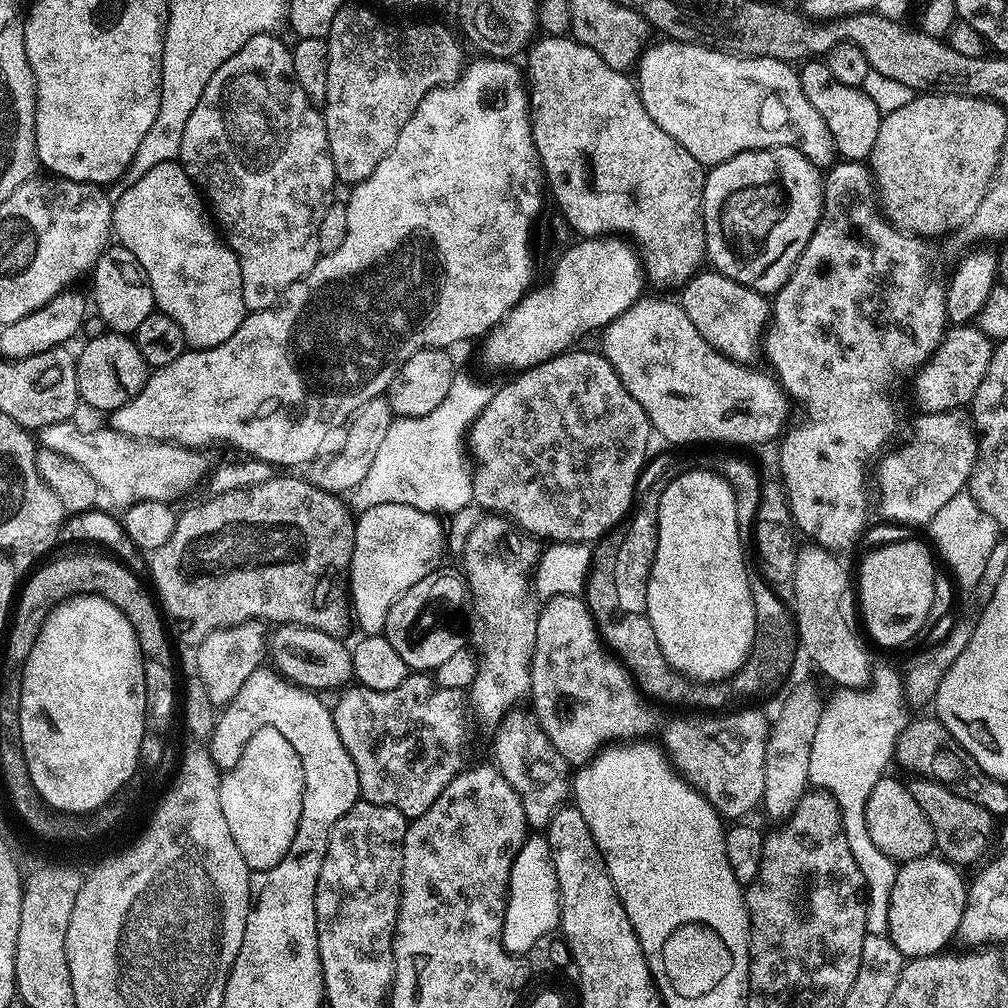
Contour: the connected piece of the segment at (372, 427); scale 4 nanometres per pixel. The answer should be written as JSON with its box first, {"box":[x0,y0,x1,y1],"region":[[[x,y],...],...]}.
{"box":[306,396,393,493],"region":[[[375,396],[370,402],[363,404],[343,429],[344,437],[340,440],[340,448],[334,449],[325,460],[315,458],[308,461],[306,478],[314,486],[327,492],[351,493],[352,489],[358,486],[358,482],[362,482],[362,478],[366,478],[366,474],[370,471],[370,466],[378,455],[378,446],[382,443],[382,438],[386,438],[386,430],[390,430],[393,419],[392,407],[388,405],[384,396]]]}

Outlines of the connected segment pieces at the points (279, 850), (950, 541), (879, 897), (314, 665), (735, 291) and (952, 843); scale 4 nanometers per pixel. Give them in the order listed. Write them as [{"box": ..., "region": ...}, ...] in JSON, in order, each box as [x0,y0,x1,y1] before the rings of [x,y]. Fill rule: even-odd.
[{"box":[219,729,302,873],"region":[[[266,729],[266,732],[258,734],[256,738],[250,737],[241,748],[239,758],[221,777],[219,802],[222,805],[222,814],[225,815],[234,842],[237,843],[249,871],[257,873],[272,869],[289,852],[297,834],[300,794],[280,794],[280,790],[284,788],[286,792],[288,790],[300,792],[300,786],[302,786],[300,766],[292,752],[292,747],[273,729]],[[276,784],[278,784],[278,794],[276,794]]]},{"box":[926,490,998,590],"region":[[[965,490],[954,494],[954,498],[950,498],[950,502],[946,502],[946,506],[938,510],[938,514],[934,514],[932,521],[926,525],[926,532],[935,555],[948,563],[953,578],[964,590],[971,590],[974,582],[982,578],[982,570],[986,570],[990,550],[994,550],[998,539],[998,529],[990,514],[983,512],[978,502],[974,502],[972,495]]]},{"box":[808,680,900,936],"region":[[[880,680],[880,688],[876,688],[876,692],[869,692],[866,687],[864,690],[868,696],[856,696],[859,688],[844,687],[844,696],[840,696],[836,704],[823,705],[828,709],[828,716],[823,716],[824,728],[818,728],[820,736],[814,734],[814,742],[810,746],[808,779],[819,789],[831,792],[838,802],[846,842],[864,871],[868,935],[883,936],[888,931],[888,903],[898,864],[874,846],[870,830],[866,830],[866,802],[870,798],[870,790],[874,790],[885,775],[884,767],[893,763],[896,740],[900,736],[896,733],[896,724],[900,724],[900,708],[896,708],[896,696],[892,696],[892,692],[884,696],[884,680]]]},{"box":[270,626,353,690],"region":[[[280,626],[275,629],[276,633],[270,636],[270,656],[276,659],[275,667],[287,679],[309,690],[340,690],[353,679],[352,653],[349,645],[338,636],[331,636],[322,630],[313,628],[301,628],[299,626]]]},{"box":[678,270,770,365],"region":[[[701,270],[679,289],[678,303],[686,310],[686,318],[694,322],[694,330],[698,330],[714,350],[746,365],[761,355],[762,341],[770,323],[770,300],[765,293],[742,286],[721,272]]]},{"box":[908,778,997,866],"region":[[[916,778],[908,784],[910,794],[914,794],[914,802],[918,802],[922,814],[926,814],[930,822],[930,830],[934,830],[935,851],[949,864],[963,866],[989,855],[988,847],[996,836],[997,817],[990,814],[978,802],[970,802],[958,794],[954,794],[945,784],[933,780]]]}]

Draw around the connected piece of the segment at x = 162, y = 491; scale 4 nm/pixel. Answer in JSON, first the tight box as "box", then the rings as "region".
{"box":[39,422,204,506],"region":[[[54,422],[39,429],[39,447],[49,448],[57,454],[74,458],[98,482],[101,493],[116,504],[129,506],[144,500],[175,502],[184,496],[204,476],[203,451],[183,444],[172,444],[163,440],[140,440],[127,436],[111,426],[92,428],[83,432],[72,422]]]}

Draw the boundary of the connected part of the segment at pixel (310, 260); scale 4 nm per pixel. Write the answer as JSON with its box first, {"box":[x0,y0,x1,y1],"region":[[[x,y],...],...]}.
{"box":[178,32,338,312],"region":[[[263,32],[250,38],[250,42],[246,42],[246,46],[238,50],[238,54],[226,58],[226,62],[222,62],[222,66],[214,70],[214,78],[206,82],[206,90],[202,90],[202,98],[198,98],[198,106],[194,106],[194,114],[190,114],[186,122],[186,130],[182,130],[182,146],[178,157],[178,162],[202,193],[223,239],[238,258],[238,266],[242,270],[242,298],[248,312],[261,312],[267,308],[275,308],[283,297],[284,291],[295,280],[301,280],[320,259],[322,253],[318,246],[318,226],[322,226],[322,214],[326,214],[328,205],[333,199],[332,187],[337,187],[338,184],[334,162],[328,149],[323,115],[306,98],[306,94],[302,94],[302,86],[298,86],[298,78],[294,74],[291,47],[287,43],[284,45],[278,37],[279,35]]]}

